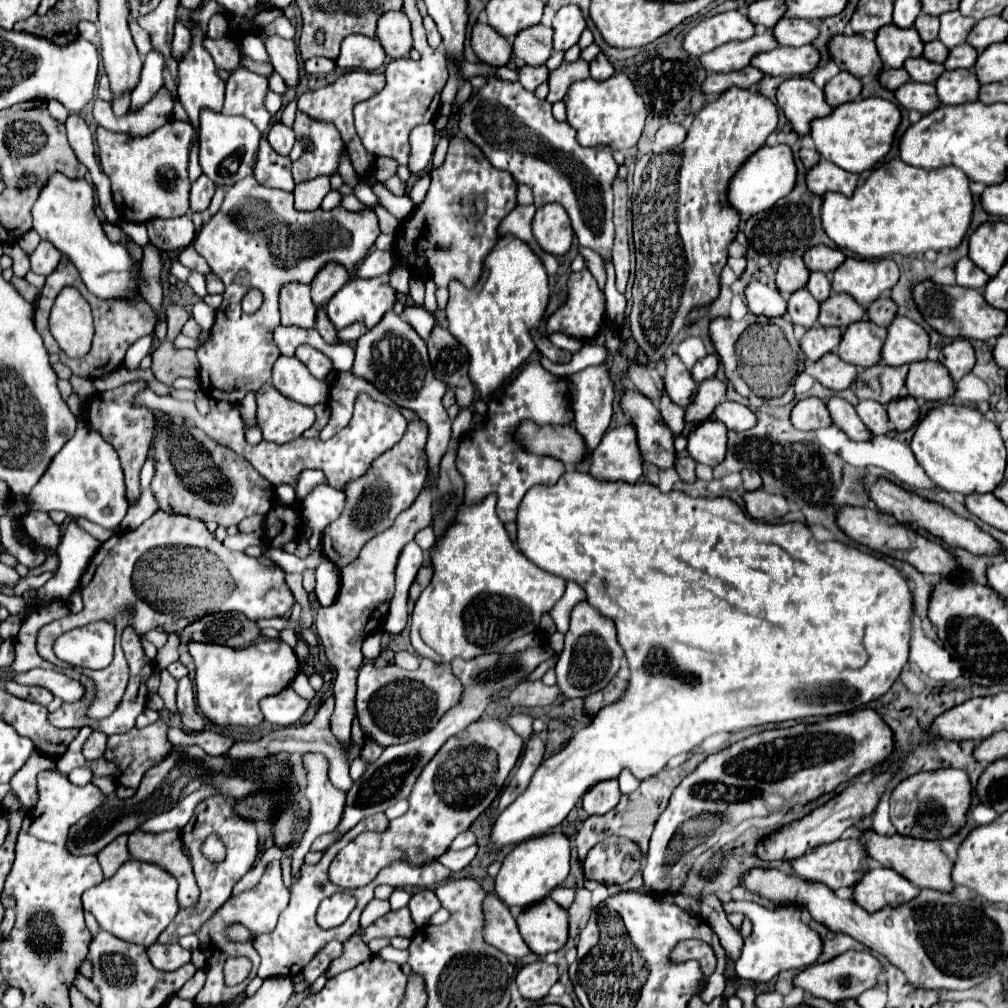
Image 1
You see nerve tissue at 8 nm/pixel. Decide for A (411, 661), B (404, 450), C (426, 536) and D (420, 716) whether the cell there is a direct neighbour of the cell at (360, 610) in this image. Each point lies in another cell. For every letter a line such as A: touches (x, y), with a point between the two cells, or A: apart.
A: apart
B: touches (385, 529)
C: touches (421, 529)
D: touches (355, 699)

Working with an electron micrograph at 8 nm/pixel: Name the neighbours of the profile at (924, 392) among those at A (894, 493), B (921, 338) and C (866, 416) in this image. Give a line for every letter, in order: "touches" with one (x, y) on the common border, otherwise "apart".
A: apart
B: touches (919, 360)
C: apart

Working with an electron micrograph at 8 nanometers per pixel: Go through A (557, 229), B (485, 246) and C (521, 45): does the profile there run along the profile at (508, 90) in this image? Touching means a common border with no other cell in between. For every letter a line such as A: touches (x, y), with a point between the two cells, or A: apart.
A: touches (564, 210)
B: touches (491, 162)
C: apart

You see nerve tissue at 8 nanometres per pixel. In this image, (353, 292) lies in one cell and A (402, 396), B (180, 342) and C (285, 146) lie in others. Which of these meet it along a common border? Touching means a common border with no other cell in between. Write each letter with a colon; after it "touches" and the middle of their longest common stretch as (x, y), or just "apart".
A: touches (380, 319)
B: apart
C: apart

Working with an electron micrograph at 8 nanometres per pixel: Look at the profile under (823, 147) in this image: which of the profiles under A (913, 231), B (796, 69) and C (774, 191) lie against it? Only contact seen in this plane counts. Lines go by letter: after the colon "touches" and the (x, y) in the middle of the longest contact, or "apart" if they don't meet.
A: touches (877, 165)
B: apart
C: apart

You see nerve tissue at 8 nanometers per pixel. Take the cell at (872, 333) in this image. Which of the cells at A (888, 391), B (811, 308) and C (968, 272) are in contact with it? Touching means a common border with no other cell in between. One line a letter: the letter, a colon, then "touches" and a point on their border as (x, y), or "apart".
A: touches (870, 367)
B: apart
C: apart

